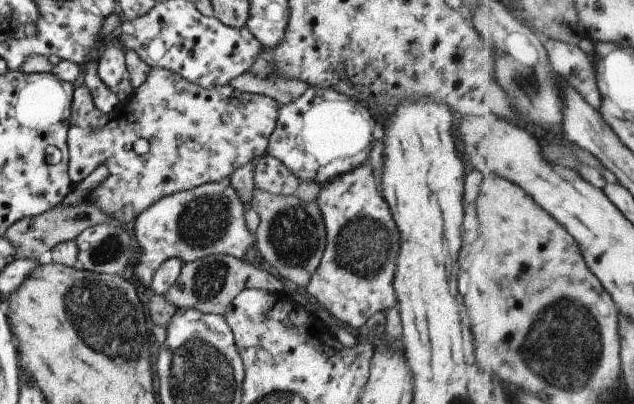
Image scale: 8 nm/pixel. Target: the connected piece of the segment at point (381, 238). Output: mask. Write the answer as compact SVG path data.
M362 164L332 183L320 186L321 192L316 203L325 223L327 240L320 265L303 292L308 299L327 309L336 322L355 332L364 328L367 320L377 311L384 313L397 307L393 283L401 246L400 234L389 205L378 194L375 172L369 164Z

